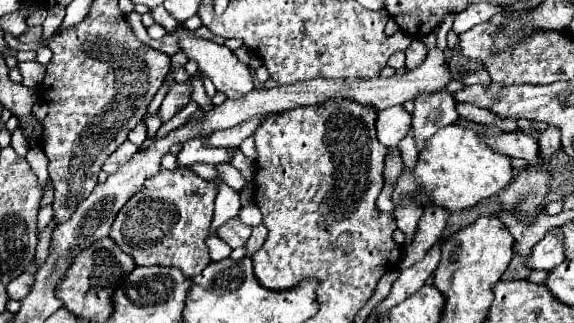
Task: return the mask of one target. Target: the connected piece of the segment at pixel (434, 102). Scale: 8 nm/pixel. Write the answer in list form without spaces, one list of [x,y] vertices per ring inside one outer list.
[[[441,89],[441,93],[421,93],[421,97],[415,97],[413,103],[413,131],[419,149],[423,149],[439,127],[447,127],[459,117],[455,101],[447,89]]]

